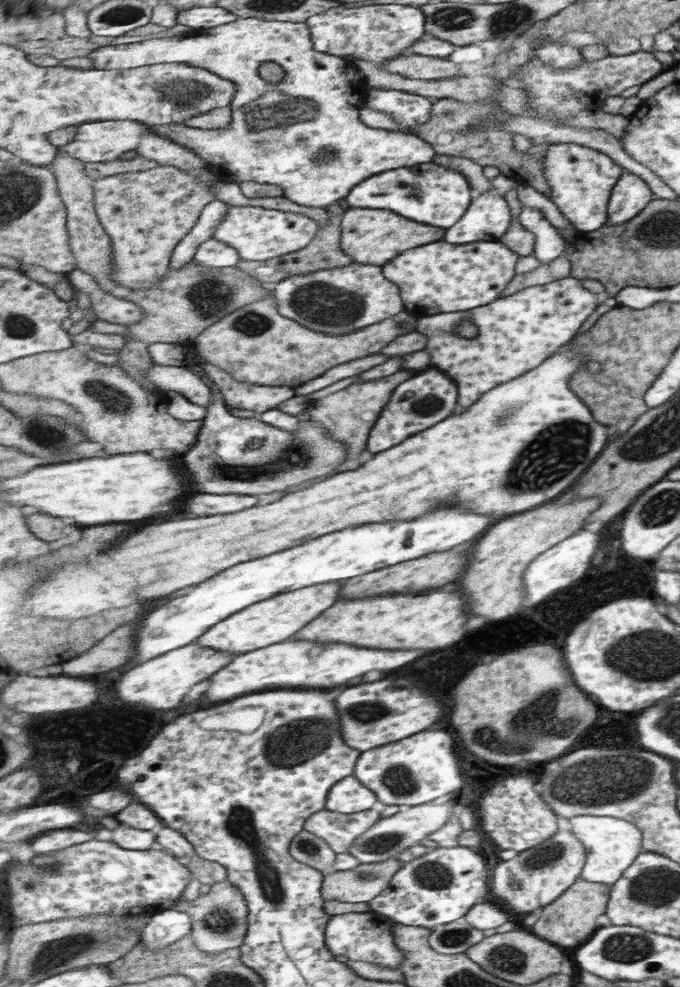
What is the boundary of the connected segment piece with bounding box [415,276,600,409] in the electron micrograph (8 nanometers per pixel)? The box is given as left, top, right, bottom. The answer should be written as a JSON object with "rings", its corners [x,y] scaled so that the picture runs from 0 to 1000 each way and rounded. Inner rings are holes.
{"rings":[[[837,280],[807,288],[774,292],[747,301],[735,301],[722,308],[697,312],[693,315],[618,321],[610,334],[631,340],[628,357],[637,363],[638,373],[654,376],[657,380],[665,381],[666,385],[672,386],[676,396],[674,408],[681,413],[688,414],[715,397],[724,396],[729,391],[757,385],[774,377],[796,372],[796,369],[800,369],[804,364],[850,340],[859,326],[881,310],[881,304],[878,304],[875,297],[857,292],[846,281]],[[682,324],[694,324],[694,327],[703,332],[703,337],[690,344],[684,344],[682,340],[672,338],[674,328]]]}

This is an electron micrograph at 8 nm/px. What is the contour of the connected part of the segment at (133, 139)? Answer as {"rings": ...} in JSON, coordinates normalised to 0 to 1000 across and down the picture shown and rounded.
{"rings":[[[157,122],[115,128],[115,137],[110,142],[104,146],[87,150],[87,154],[96,154],[125,165],[157,164],[191,157],[206,157],[234,165],[235,168],[254,167],[271,173],[296,172],[306,169],[301,162],[296,162],[284,152],[266,147],[254,141],[219,132],[219,128],[212,125],[190,122]]]}

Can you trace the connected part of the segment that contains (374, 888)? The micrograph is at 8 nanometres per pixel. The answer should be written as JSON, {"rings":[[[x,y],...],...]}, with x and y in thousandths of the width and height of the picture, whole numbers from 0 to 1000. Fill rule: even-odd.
{"rings":[[[584,869],[544,878],[525,878],[510,882],[485,882],[478,886],[474,907],[476,912],[509,915],[541,915],[572,900],[578,889],[591,879]]]}

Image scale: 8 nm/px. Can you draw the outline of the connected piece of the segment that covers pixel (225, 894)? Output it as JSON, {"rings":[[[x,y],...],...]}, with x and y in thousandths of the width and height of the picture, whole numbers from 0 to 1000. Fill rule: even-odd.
{"rings":[[[337,891],[312,897],[306,905],[287,912],[274,913],[266,910],[254,920],[279,926],[284,936],[281,945],[288,952],[290,960],[299,965],[322,967],[341,960],[353,960],[365,947],[365,912],[354,901]]]}

